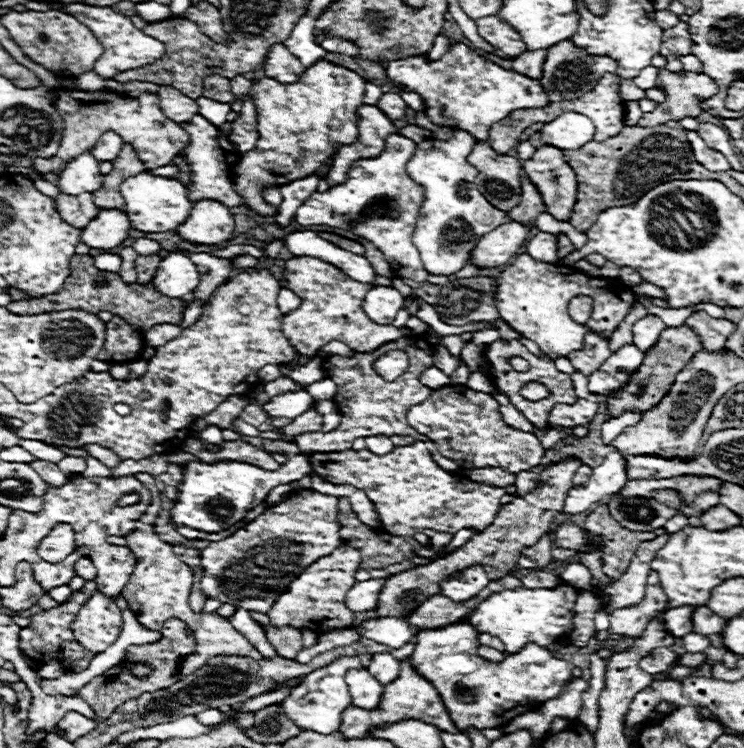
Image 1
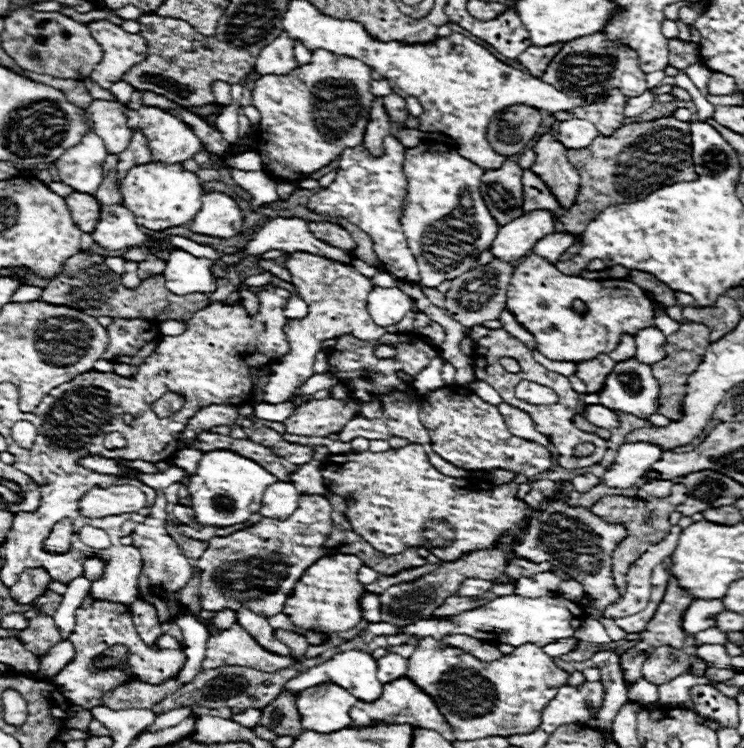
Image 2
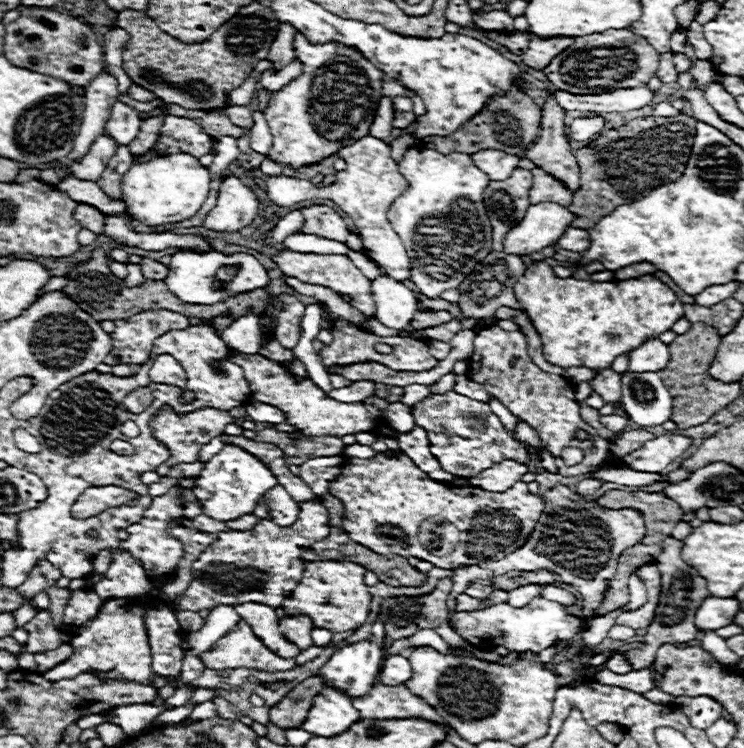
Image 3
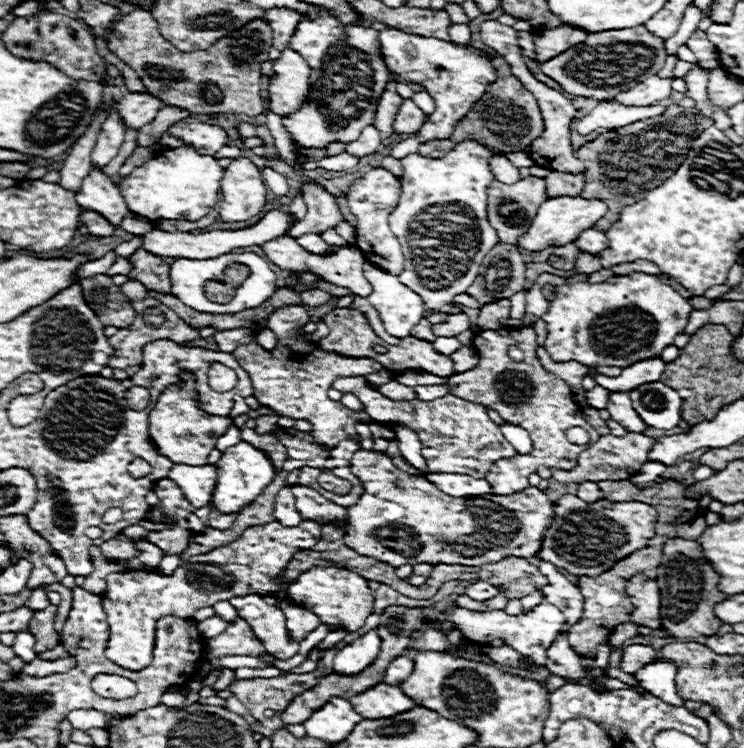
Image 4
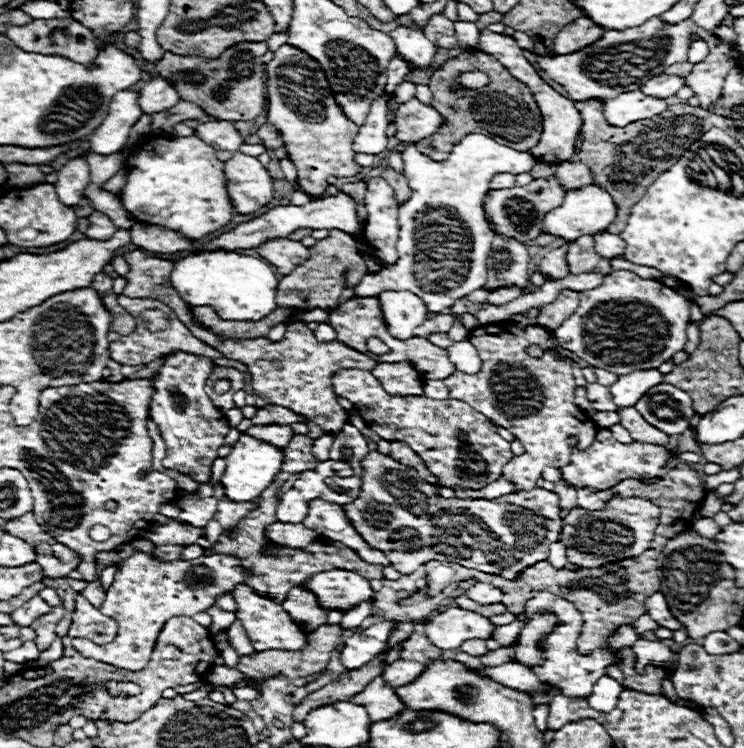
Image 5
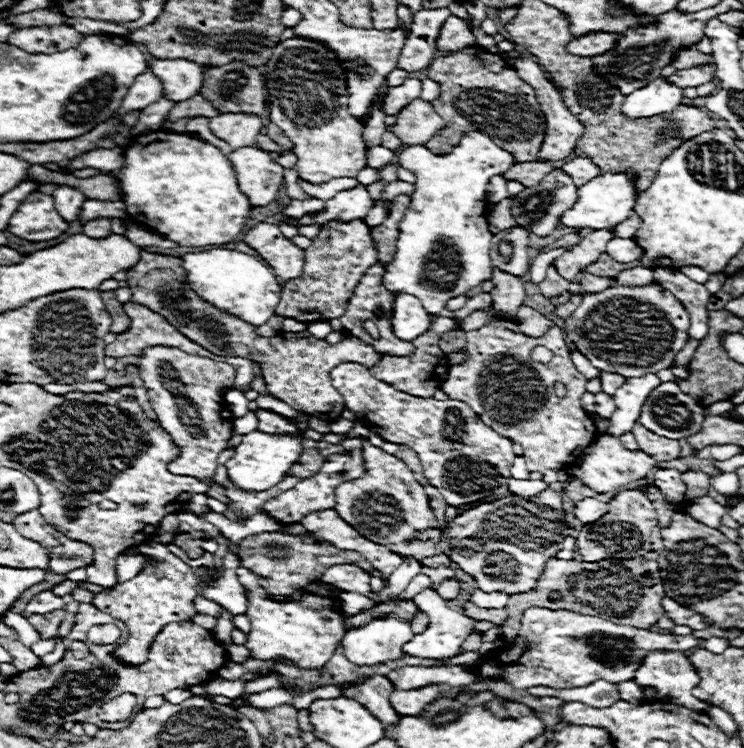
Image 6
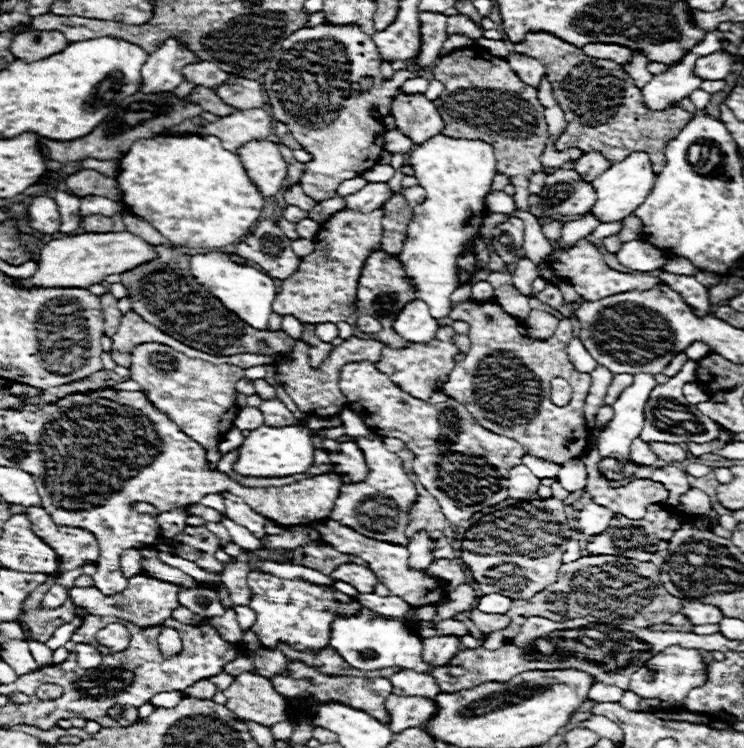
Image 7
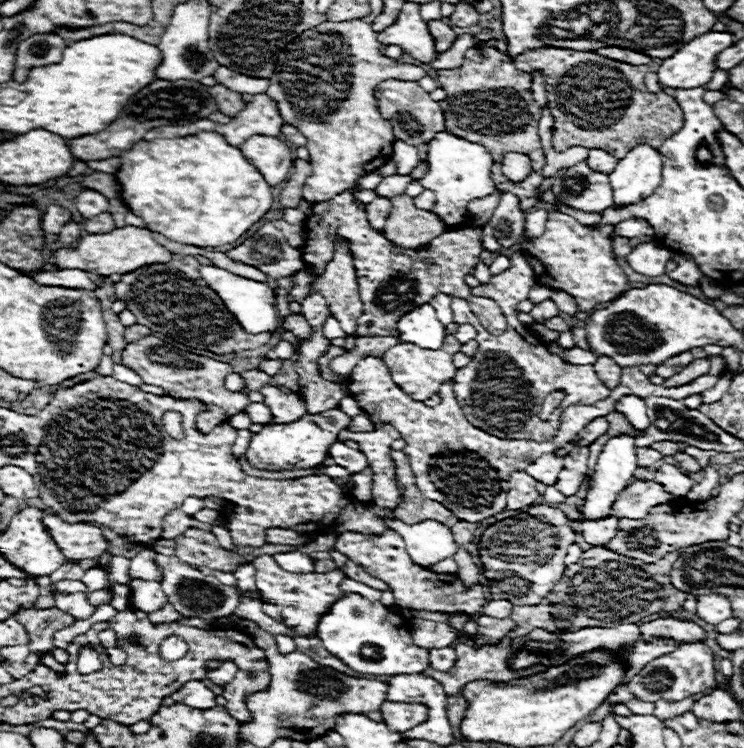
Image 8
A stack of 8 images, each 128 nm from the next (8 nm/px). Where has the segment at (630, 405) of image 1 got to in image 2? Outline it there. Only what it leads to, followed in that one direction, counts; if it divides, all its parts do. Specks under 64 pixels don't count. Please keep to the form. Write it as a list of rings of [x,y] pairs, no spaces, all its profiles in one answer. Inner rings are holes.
[[[696,322],[682,324],[678,332],[674,332],[672,336],[666,338],[664,350],[668,354],[666,354],[666,358],[662,362],[652,366],[654,376],[660,382],[660,414],[662,416],[666,416],[670,420],[676,420],[676,422],[682,418],[680,402],[672,402],[672,384],[676,384],[676,386],[684,386],[686,384],[688,374],[692,374],[696,370],[696,364],[700,364],[700,360],[704,358],[704,352],[706,352],[708,346],[710,346],[710,330],[708,330],[708,326],[696,324]]]

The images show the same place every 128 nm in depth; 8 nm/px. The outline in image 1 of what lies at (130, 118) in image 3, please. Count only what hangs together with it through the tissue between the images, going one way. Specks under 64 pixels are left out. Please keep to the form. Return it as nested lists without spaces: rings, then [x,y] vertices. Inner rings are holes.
[[[108,130],[108,132],[104,132],[104,134],[100,136],[100,140],[94,144],[94,156],[96,156],[98,162],[114,160],[116,154],[122,150],[122,146],[124,146],[124,140],[122,140],[116,132]]]

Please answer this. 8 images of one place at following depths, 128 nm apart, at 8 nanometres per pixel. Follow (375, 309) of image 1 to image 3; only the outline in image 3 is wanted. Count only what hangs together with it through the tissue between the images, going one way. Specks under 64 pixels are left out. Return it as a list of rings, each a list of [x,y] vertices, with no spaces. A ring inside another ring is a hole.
[[[378,274],[372,280],[372,300],[376,308],[376,320],[386,328],[406,328],[418,312],[416,294],[402,282]]]

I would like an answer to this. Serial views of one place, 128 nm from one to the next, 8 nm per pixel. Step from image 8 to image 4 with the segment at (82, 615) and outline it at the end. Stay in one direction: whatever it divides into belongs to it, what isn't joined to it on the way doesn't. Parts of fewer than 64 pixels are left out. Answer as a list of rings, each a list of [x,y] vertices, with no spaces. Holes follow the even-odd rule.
[[[304,520],[294,528],[282,526],[280,522],[270,522],[244,530],[244,534],[228,546],[190,558],[186,570],[188,576],[184,576],[184,564],[170,576],[146,570],[108,574],[108,588],[102,594],[102,608],[110,624],[106,658],[120,668],[142,670],[152,662],[152,640],[156,638],[158,618],[168,614],[192,618],[196,610],[214,606],[220,600],[230,600],[236,594],[276,594],[278,582],[272,578],[286,568],[286,562],[290,562],[296,552],[312,548],[320,540],[320,532],[322,526],[318,522]],[[190,564],[196,564],[194,574],[190,572]],[[200,564],[214,564],[214,568],[200,568]]]

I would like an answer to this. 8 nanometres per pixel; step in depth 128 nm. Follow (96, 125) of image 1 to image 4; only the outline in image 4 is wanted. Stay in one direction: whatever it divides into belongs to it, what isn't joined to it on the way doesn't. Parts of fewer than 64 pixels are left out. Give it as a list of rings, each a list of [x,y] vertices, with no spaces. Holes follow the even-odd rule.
[[[176,122],[172,128],[168,128],[170,134],[184,138],[184,144],[196,146],[200,154],[216,154],[222,146],[226,146],[228,134],[224,128],[216,124],[206,124],[206,122],[196,122],[196,124],[182,124]]]

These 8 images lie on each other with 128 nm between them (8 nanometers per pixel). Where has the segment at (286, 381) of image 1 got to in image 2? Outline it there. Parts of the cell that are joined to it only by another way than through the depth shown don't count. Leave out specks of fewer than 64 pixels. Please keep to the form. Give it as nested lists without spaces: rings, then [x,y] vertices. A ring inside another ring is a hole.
[[[314,374],[302,388],[298,394],[314,394],[318,390],[326,390],[340,384],[340,380],[334,374]]]

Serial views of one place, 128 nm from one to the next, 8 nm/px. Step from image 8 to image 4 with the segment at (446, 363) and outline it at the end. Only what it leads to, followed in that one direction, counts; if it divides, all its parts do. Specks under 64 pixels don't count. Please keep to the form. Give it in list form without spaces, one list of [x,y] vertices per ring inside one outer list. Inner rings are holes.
[[[464,312],[450,314],[442,324],[432,324],[432,330],[444,330],[444,336],[458,336],[462,332],[462,326],[472,326]],[[394,380],[388,382],[388,384],[382,384],[378,390],[380,390],[384,396],[392,398],[392,400],[414,400],[414,398],[416,398],[414,388],[404,386],[404,384],[398,384],[398,382],[394,382]]]

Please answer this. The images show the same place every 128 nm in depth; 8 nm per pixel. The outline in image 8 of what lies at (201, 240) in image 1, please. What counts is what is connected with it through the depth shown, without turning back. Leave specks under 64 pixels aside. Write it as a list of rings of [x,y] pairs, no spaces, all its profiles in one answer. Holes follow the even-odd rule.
[[[250,136],[242,146],[242,154],[268,178],[270,186],[276,186],[278,182],[284,182],[288,178],[288,172],[294,162],[292,150],[274,136]]]

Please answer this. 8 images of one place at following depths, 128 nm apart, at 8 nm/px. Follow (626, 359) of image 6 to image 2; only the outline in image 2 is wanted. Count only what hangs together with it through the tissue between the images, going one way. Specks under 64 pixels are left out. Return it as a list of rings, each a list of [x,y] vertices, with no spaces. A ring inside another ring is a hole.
[[[530,254],[530,256],[526,256],[518,266],[516,266],[516,274],[512,276],[512,286],[508,286],[508,306],[506,306],[514,316],[516,316],[516,320],[536,338],[536,342],[538,342],[538,350],[540,350],[540,354],[544,354],[546,358],[550,358],[550,360],[556,360],[556,362],[588,362],[588,360],[594,360],[598,354],[610,354],[610,352],[614,352],[616,350],[616,346],[620,344],[620,338],[622,338],[622,334],[630,334],[630,336],[636,336],[636,332],[638,330],[642,330],[642,328],[650,328],[650,326],[654,326],[654,310],[656,308],[662,308],[664,312],[666,312],[666,306],[662,306],[662,304],[658,304],[656,300],[652,300],[638,284],[634,284],[634,282],[630,282],[630,280],[586,280],[586,278],[580,278],[580,276],[566,276],[566,274],[562,274],[562,272],[558,272],[556,268],[554,268],[554,264],[552,262],[548,262],[548,260],[544,260],[544,258],[540,258],[540,256],[536,256],[536,254]],[[574,300],[582,300],[584,304],[586,304],[586,314],[576,314],[574,310],[572,310],[572,304],[574,304]]]

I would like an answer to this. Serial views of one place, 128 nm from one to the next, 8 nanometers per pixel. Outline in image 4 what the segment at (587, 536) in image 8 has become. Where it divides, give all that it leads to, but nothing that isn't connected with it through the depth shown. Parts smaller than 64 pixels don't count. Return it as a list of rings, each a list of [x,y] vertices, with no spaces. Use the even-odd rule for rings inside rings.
[[[582,482],[582,484],[578,486],[576,496],[578,496],[580,500],[584,500],[584,502],[598,502],[598,500],[602,500],[602,490],[600,490],[598,484],[594,484],[594,482]]]

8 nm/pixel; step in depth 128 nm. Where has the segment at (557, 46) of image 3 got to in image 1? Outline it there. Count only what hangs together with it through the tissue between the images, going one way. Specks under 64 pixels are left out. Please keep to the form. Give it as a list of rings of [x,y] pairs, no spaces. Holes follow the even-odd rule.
[[[526,50],[524,54],[514,58],[512,70],[528,76],[528,78],[542,78],[542,66],[546,62],[548,50]]]

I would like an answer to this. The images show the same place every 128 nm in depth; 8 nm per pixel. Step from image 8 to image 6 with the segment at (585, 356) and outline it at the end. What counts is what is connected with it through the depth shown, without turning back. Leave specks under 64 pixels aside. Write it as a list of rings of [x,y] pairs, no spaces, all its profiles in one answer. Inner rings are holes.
[[[577,349],[570,351],[570,357],[578,372],[580,372],[580,374],[584,374],[588,380],[592,380],[592,378],[596,378],[596,376],[598,376],[598,370],[596,370],[596,368],[590,364],[590,361]]]

